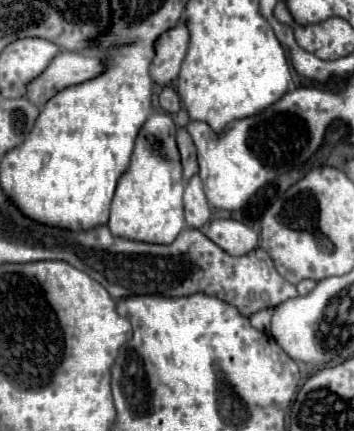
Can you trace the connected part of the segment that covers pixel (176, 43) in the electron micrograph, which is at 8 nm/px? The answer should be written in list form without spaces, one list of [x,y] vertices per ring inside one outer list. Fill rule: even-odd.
[[[183,21],[155,39],[155,59],[149,67],[151,79],[155,83],[167,85],[179,75],[183,57],[187,53],[187,43],[189,43],[189,31]]]

